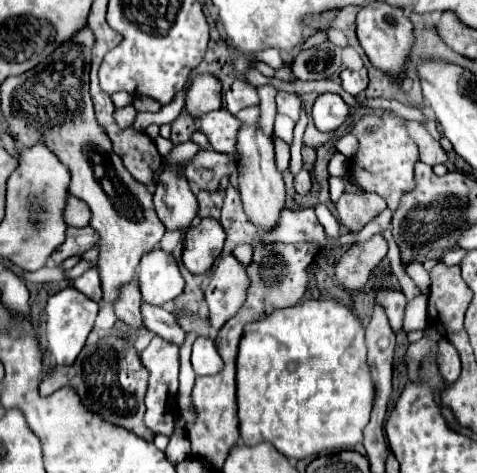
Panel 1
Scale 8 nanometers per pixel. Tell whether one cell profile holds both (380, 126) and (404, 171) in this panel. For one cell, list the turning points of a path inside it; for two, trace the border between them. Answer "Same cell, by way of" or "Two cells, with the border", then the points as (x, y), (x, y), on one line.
Same cell, by way of (395, 153), (399, 168)

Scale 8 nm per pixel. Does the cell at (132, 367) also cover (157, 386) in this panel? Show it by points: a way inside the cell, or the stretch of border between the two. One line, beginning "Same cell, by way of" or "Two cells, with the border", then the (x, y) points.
Two cells, with the border (140, 355), (142, 363), (149, 371), (147, 395), (145, 396), (147, 411), (144, 415), (144, 423), (155, 434)

